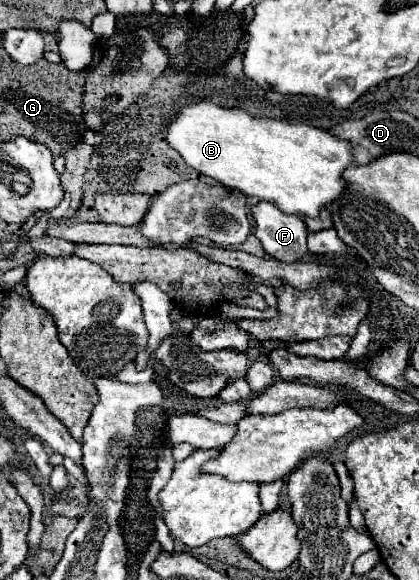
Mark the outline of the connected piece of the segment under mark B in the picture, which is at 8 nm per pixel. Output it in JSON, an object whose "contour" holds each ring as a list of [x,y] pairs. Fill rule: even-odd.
{"contour":[[[212,102],[184,108],[168,126],[168,142],[190,168],[246,196],[272,202],[284,214],[310,218],[344,194],[342,172],[356,164],[352,144],[322,128],[254,118],[244,110],[228,110]]]}

